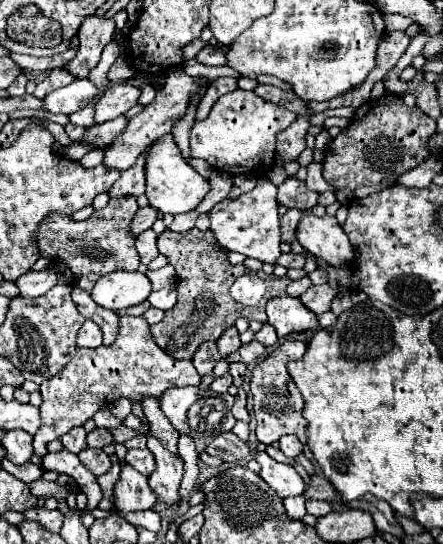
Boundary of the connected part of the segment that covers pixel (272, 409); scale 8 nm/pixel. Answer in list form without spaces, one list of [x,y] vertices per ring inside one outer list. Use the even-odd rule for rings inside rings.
[[[287,341],[281,343],[269,357],[265,357],[261,363],[255,365],[253,373],[251,373],[251,393],[253,393],[253,413],[257,419],[257,429],[255,435],[259,439],[259,443],[263,445],[271,445],[275,441],[279,441],[283,435],[297,435],[297,439],[301,443],[307,441],[307,421],[303,417],[303,397],[299,393],[299,389],[295,387],[291,375],[287,373],[285,365],[291,359],[301,359],[305,353],[307,345],[301,341]]]

